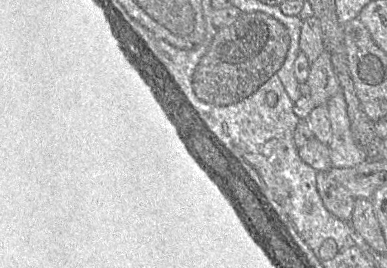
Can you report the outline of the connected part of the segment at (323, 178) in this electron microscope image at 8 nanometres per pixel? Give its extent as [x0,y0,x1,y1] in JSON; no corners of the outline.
[316,171,355,221]

